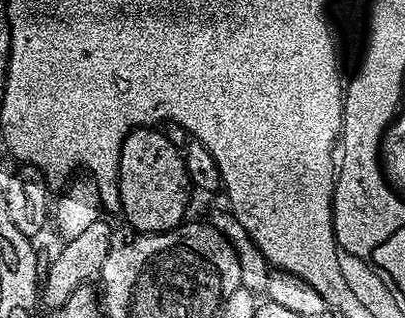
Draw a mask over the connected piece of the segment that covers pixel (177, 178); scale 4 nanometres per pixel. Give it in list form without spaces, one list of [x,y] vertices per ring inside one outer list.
[[[149,126],[134,128],[122,144],[117,196],[119,197],[119,208],[121,204],[121,212],[125,215],[124,223],[135,232],[166,232],[171,230],[186,219],[185,211],[189,208],[191,185],[185,169],[182,149],[176,148],[163,133],[157,131],[161,130],[154,130]]]

